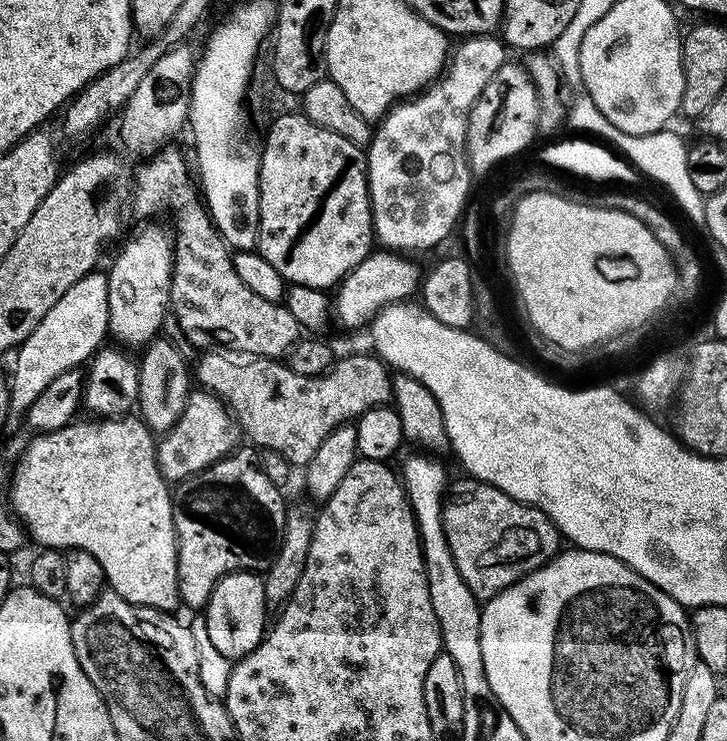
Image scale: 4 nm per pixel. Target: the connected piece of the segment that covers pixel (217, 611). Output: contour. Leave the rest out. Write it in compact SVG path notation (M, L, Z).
M231 572L223 576L214 586L207 604L202 609L202 615L204 615L202 626L206 634L210 634L210 642L218 649L218 654L222 654L222 658L230 662L235 662L246 658L246 654L250 654L263 640L266 631L264 619L267 618L268 611L270 611L270 605L264 599L263 579L255 572Z

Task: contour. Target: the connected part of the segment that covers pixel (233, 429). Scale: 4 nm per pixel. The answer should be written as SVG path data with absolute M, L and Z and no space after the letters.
M189 391L188 401L182 410L182 418L168 432L159 437L156 445L156 464L161 475L169 482L185 480L198 472L205 472L211 464L217 464L237 451L242 432L228 405L211 392Z

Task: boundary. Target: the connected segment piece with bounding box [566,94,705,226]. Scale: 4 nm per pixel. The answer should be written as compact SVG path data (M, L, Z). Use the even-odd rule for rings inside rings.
M580 94L580 97L573 104L570 104L566 112L566 120L567 123L572 123L580 131L577 133L591 134L596 138L603 138L613 149L623 153L643 175L645 172L650 179L657 180L676 199L677 206L697 226L703 225L705 197L698 190L698 186L694 186L694 181L690 178L690 166L688 165L689 145L684 144L683 138L678 133L672 132L673 130L665 130L654 134L646 134L645 136L622 134L622 130L618 130L618 126L606 122L606 118L600 113L598 106L594 106L594 102L586 94Z

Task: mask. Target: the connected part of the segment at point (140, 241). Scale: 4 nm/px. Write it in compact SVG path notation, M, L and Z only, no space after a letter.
M160 226L144 228L117 256L108 277L108 330L117 345L143 349L161 335L163 318L170 312L174 236Z

